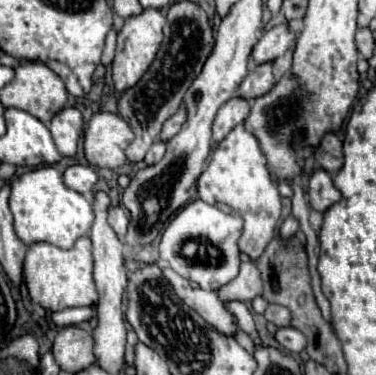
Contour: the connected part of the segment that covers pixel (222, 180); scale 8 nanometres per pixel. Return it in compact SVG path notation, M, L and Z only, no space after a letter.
M236 125L212 151L208 167L198 177L196 189L198 199L210 205L214 203L216 207L224 207L230 215L242 217L244 227L242 237L238 241L238 249L240 253L246 253L250 259L256 261L274 237L274 229L282 209L278 187L270 177L256 137L252 137L252 133L248 133L242 125Z

